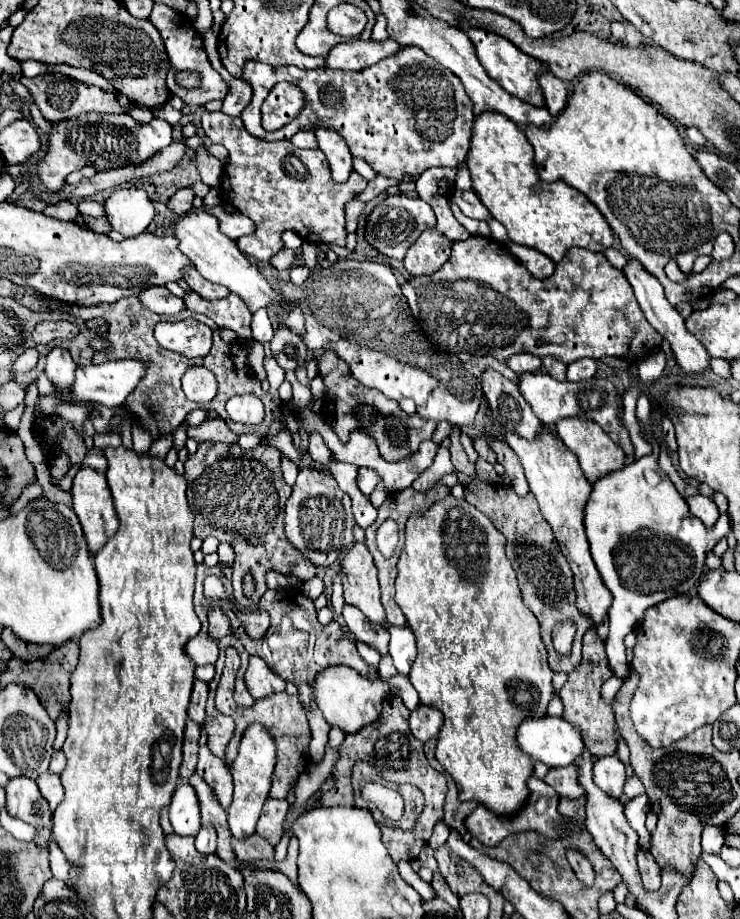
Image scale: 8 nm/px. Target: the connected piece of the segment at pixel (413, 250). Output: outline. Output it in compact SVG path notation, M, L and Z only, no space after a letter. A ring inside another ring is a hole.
M424 230L402 260L412 276L430 276L450 258L452 242L438 230Z

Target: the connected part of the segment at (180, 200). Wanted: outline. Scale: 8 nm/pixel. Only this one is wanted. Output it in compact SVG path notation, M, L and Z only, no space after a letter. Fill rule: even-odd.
M182 188L168 200L168 210L172 210L174 214L188 214L192 210L192 200L194 200L192 188Z

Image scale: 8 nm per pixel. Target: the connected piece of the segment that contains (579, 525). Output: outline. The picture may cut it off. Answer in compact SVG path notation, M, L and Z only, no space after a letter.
M504 430L504 436L506 436L508 446L518 454L518 458L524 466L530 490L538 500L540 512L546 518L546 522L550 524L550 528L556 536L556 542L560 544L560 550L564 552L564 556L574 572L576 608L584 616L588 616L588 620L592 620L594 626L600 626L608 616L608 608L612 604L612 594L600 580L600 572L596 570L594 560L588 552L588 538L584 536L584 504L588 502L592 486L584 478L576 456L560 440L548 436L546 432L536 442L528 442L508 430Z

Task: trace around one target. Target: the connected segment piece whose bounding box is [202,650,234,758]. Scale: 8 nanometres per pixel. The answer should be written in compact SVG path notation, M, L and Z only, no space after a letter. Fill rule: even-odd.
M220 650L218 662L216 662L216 676L210 682L210 696L208 696L208 704L206 704L206 720L202 724L202 730L208 734L206 746L218 758L224 758L226 744L234 734L232 718L226 718L214 706L214 692L216 692L216 684L218 684L218 678L220 678L220 668L224 668L224 654L226 654L226 650Z

